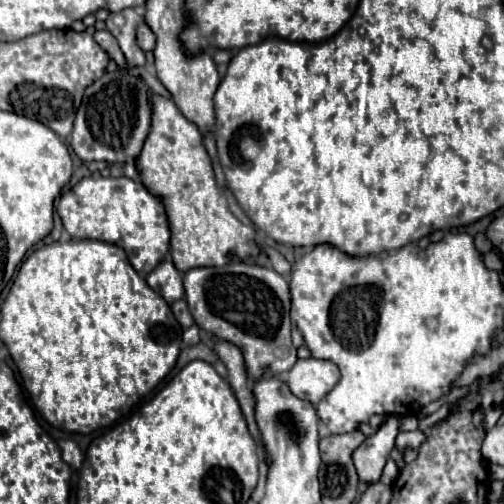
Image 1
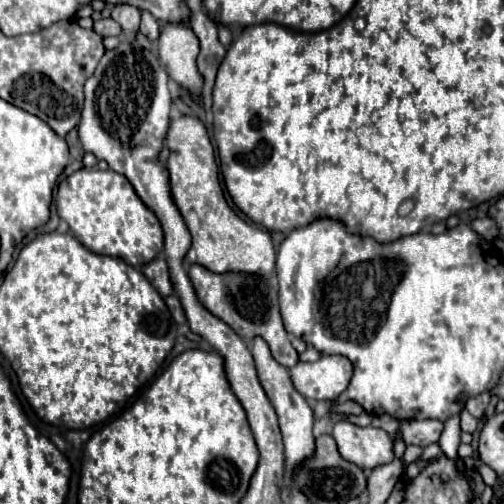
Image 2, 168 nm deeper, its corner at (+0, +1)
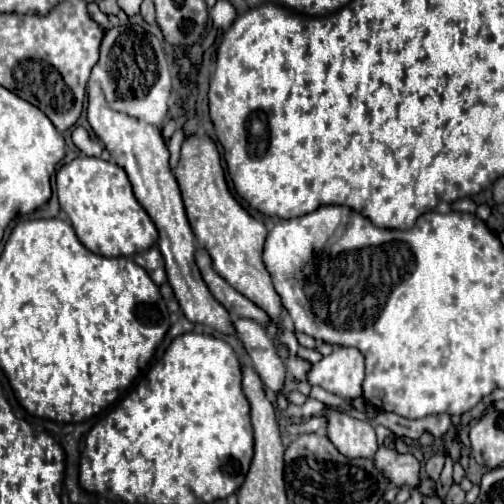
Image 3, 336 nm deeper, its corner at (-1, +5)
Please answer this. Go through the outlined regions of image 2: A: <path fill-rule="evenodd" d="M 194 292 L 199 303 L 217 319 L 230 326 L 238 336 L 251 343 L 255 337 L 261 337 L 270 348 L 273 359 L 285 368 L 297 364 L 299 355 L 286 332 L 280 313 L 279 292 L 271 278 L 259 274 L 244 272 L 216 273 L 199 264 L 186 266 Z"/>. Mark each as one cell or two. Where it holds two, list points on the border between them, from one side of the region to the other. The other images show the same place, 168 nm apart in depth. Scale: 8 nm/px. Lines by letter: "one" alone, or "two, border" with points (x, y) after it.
A: one

